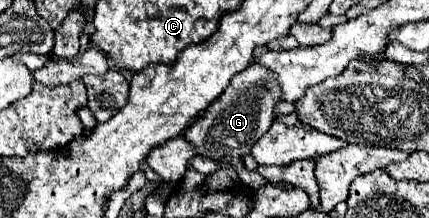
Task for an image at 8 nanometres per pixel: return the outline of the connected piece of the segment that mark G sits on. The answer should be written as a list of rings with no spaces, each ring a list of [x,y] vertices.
[[[253,62],[249,68],[233,76],[223,94],[213,100],[213,104],[205,110],[205,114],[185,132],[185,138],[197,146],[199,156],[209,156],[213,160],[221,160],[223,156],[237,154],[241,150],[241,158],[249,154],[253,144],[269,130],[275,120],[275,106],[281,100],[281,86],[265,66]]]

